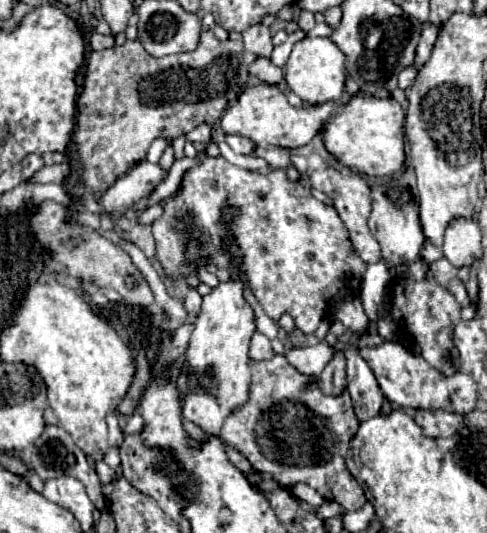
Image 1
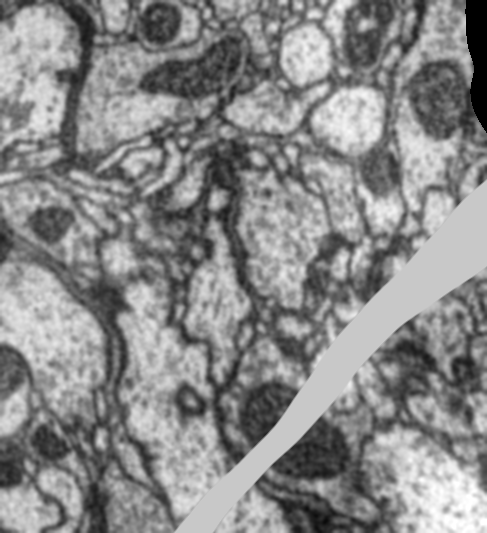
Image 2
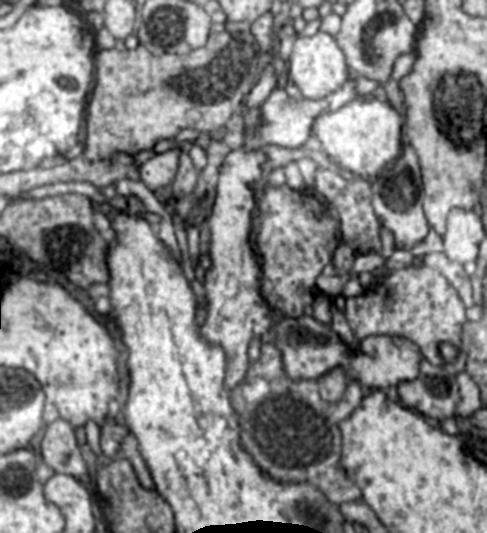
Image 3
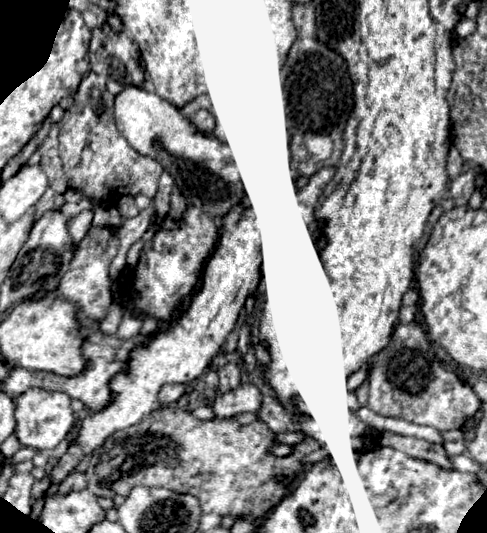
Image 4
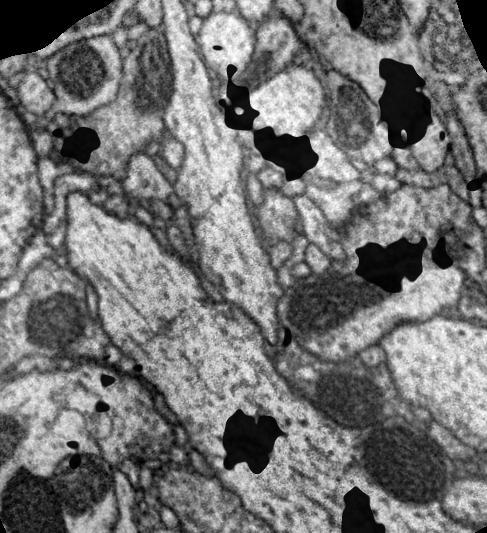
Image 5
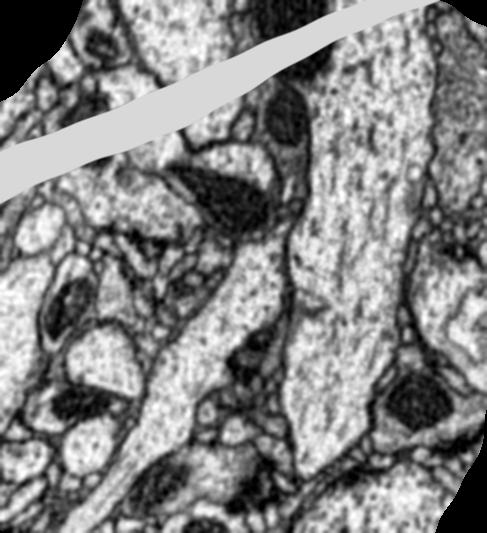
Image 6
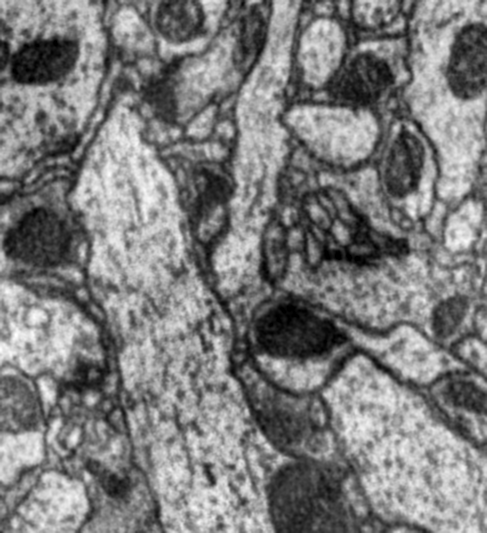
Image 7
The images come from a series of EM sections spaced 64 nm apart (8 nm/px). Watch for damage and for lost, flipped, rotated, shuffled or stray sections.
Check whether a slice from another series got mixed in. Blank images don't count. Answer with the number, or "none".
none

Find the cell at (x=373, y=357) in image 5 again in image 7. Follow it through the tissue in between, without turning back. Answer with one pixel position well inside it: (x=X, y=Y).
(x=320, y=417)

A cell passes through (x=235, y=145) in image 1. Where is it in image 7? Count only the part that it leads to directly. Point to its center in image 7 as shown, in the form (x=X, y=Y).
(x=225, y=130)

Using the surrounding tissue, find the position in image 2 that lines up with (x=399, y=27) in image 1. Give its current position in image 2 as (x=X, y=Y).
(x=386, y=13)

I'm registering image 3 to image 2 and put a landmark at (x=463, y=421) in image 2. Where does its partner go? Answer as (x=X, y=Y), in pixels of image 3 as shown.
(x=443, y=400)

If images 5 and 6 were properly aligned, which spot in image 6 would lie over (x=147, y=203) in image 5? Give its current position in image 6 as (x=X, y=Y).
(x=265, y=403)

